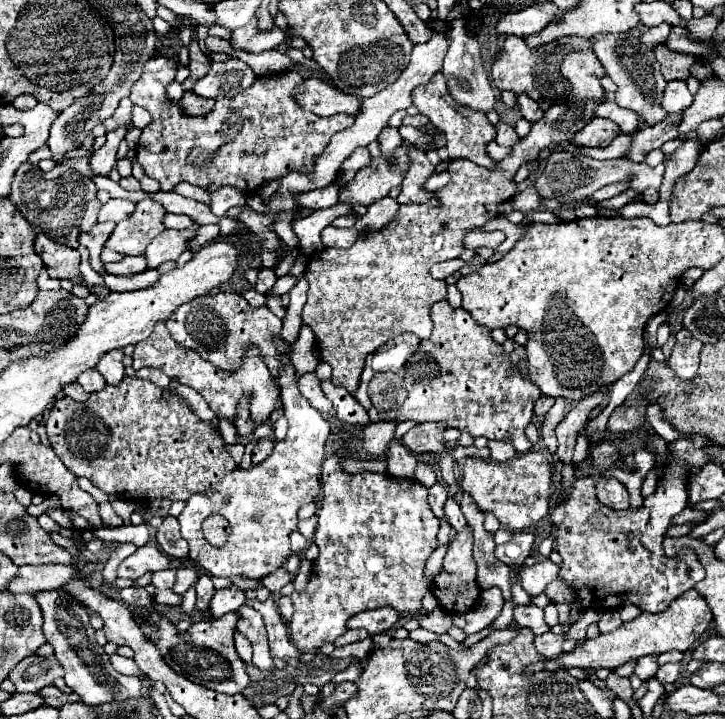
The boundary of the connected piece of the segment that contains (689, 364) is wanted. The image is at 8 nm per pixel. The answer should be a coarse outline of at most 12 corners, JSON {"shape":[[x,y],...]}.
{"shape":[[687,328],[677,344],[667,364],[679,378],[697,374],[701,346]]}

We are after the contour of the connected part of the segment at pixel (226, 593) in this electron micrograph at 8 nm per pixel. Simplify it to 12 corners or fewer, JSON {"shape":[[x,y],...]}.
{"shape":[[237,586],[215,590],[209,610],[213,618],[245,604]]}

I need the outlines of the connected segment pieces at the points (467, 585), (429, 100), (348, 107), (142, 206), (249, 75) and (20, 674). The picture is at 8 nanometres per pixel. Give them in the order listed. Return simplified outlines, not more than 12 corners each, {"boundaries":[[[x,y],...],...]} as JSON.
{"boundaries":[[[473,530],[451,540],[431,592],[447,612],[465,614],[481,588]],[[443,72],[411,98],[451,158],[495,168],[495,126],[451,98]],[[321,78],[303,80],[293,98],[317,116],[357,114],[357,98]],[[151,198],[117,224],[105,246],[145,254],[165,230],[165,208]],[[237,58],[195,82],[203,98],[239,94],[257,76]],[[31,654],[11,670],[17,692],[37,692],[63,676],[55,654]]]}

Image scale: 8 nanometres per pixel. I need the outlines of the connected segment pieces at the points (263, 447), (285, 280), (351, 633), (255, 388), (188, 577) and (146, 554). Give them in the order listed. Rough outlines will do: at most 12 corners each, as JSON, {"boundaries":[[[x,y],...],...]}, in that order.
{"boundaries":[[[259,440],[253,448],[253,464],[261,464],[273,452],[273,440]],[[295,276],[277,278],[271,294],[283,296],[295,286]],[[347,630],[335,646],[347,646],[369,638],[367,630]],[[165,322],[137,344],[133,368],[155,366],[233,418],[241,394],[267,424],[279,402],[255,346],[237,374],[221,374],[171,338]],[[189,566],[177,568],[173,592],[185,594],[199,576]],[[155,542],[121,562],[117,578],[137,580],[171,566]]]}

